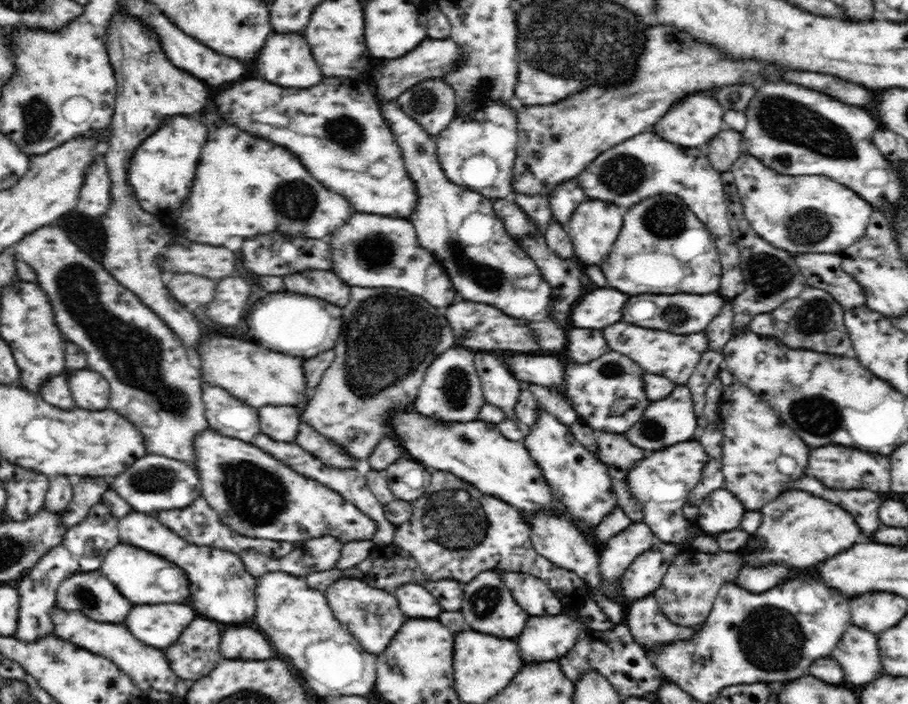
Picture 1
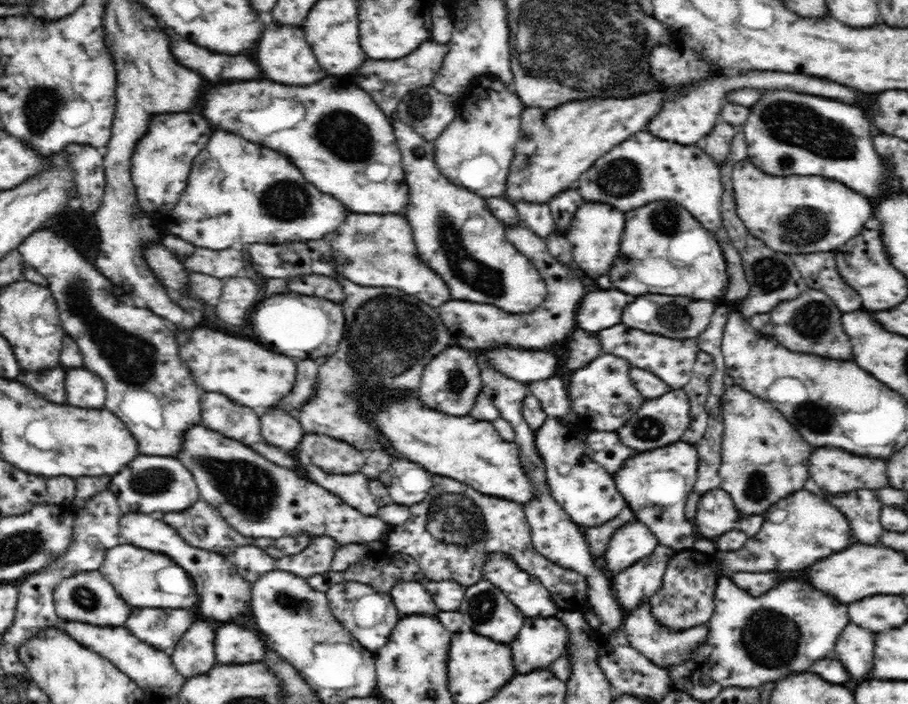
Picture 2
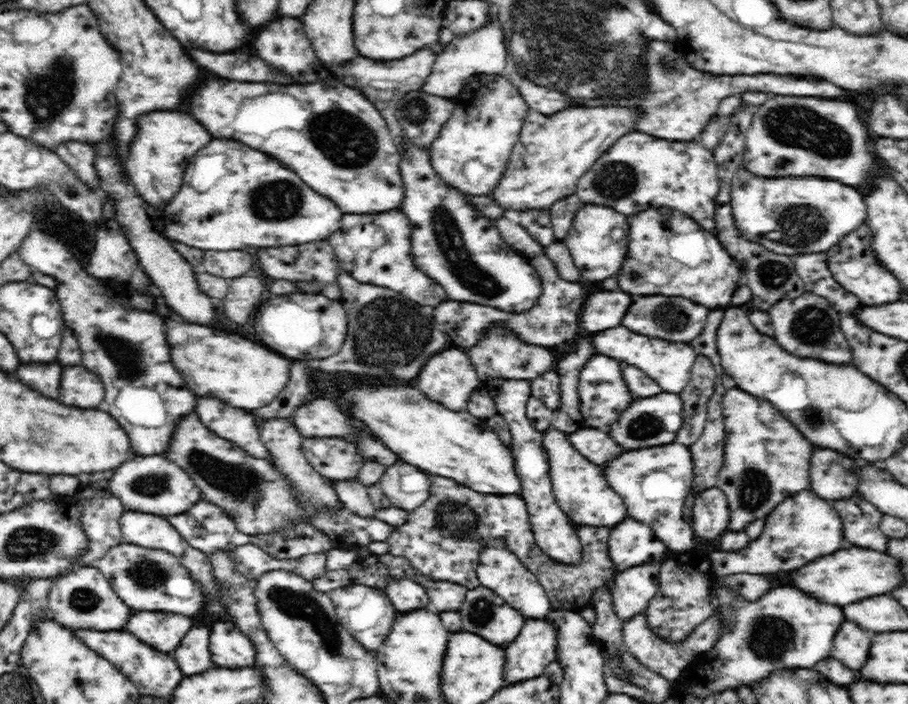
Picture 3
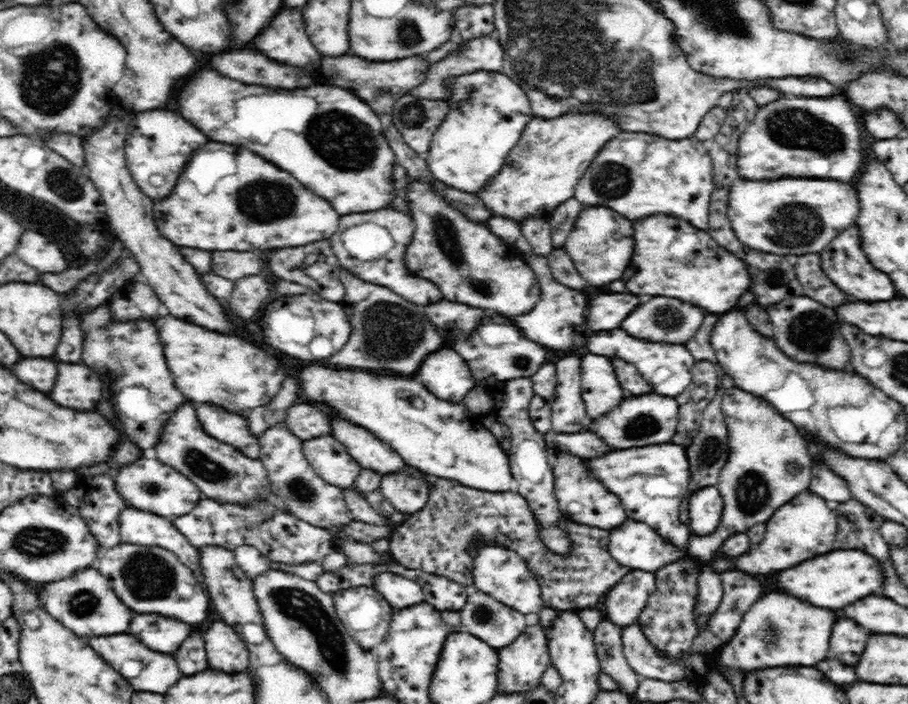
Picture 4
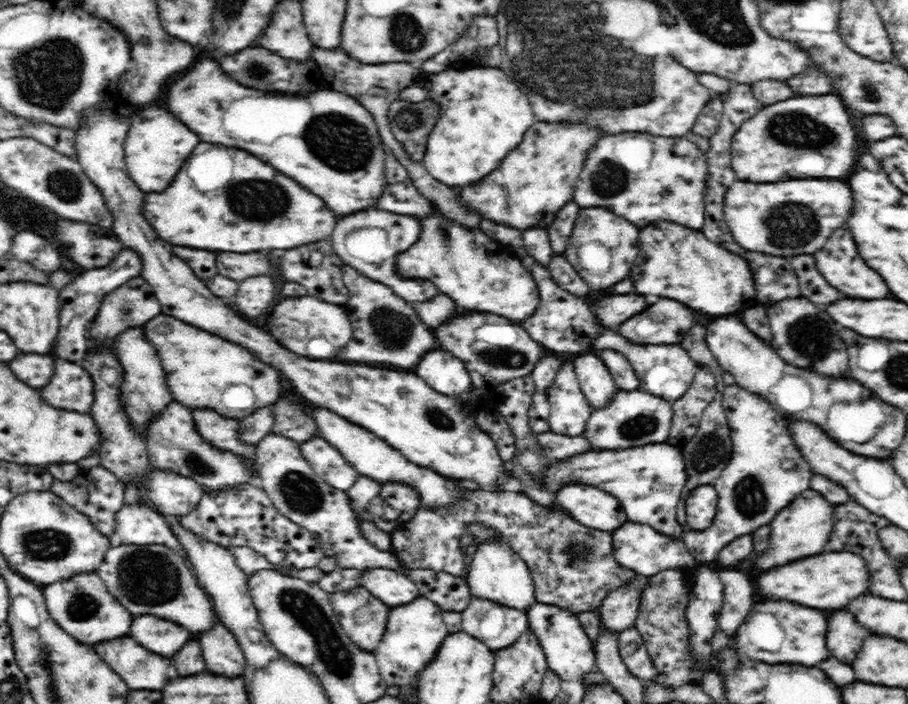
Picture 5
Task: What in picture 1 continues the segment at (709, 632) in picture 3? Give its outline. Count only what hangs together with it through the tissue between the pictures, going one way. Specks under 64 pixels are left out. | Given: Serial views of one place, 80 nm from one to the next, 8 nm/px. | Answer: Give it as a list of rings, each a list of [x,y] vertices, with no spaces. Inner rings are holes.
[[[653,594],[635,600],[629,606],[624,624],[630,629],[634,641],[645,650],[654,645],[688,641],[696,632],[696,627],[681,627],[666,619],[660,613]]]

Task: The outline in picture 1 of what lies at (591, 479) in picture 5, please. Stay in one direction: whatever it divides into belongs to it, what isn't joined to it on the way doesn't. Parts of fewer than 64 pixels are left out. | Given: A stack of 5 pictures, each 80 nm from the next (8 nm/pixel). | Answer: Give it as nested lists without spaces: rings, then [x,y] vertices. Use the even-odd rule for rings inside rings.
[[[698,438],[696,440],[684,441],[680,443],[673,444],[671,447],[662,448],[662,450],[650,451],[650,456],[646,456],[646,458],[641,458],[639,460],[640,464],[636,462],[626,476],[628,476],[628,491],[632,492],[632,497],[641,504],[642,513],[642,521],[644,521],[652,532],[658,537],[660,542],[666,544],[673,544],[676,547],[684,550],[684,546],[690,545],[692,542],[693,536],[688,531],[688,524],[690,524],[691,520],[686,520],[686,517],[683,514],[682,508],[688,502],[688,492],[700,482],[700,476],[702,476],[702,468],[704,468],[704,464],[706,464],[708,460],[707,452],[704,451],[702,445],[698,442]]]

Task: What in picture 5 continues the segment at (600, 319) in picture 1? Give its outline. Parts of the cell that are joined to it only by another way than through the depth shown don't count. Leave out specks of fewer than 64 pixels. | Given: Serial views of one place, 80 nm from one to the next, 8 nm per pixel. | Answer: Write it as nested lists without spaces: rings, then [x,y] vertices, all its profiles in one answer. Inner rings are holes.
[[[644,295],[610,296],[596,304],[598,320],[606,328],[614,328],[620,326],[624,320],[636,316],[636,312],[644,312],[644,308],[652,303]]]

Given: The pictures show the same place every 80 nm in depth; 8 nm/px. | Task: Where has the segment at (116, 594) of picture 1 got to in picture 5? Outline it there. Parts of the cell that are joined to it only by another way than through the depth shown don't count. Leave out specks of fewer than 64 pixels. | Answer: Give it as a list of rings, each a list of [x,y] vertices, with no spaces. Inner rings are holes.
[[[77,573],[78,576],[42,587],[45,606],[50,616],[68,635],[88,646],[100,641],[114,640],[126,636],[132,624],[132,614],[118,604],[118,600],[108,592],[107,585],[94,573]]]

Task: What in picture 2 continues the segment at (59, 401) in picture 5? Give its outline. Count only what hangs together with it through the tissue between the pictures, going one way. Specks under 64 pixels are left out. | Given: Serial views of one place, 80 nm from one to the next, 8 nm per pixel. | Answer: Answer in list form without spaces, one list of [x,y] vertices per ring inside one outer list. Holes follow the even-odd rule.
[[[84,368],[68,370],[68,384],[64,386],[64,391],[68,405],[92,409],[105,407],[106,385],[96,374]]]

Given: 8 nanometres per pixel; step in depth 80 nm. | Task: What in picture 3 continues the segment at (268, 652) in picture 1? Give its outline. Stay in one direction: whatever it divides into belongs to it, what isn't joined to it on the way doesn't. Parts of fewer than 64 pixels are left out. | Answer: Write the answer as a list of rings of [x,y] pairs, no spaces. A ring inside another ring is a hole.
[[[232,621],[212,626],[212,662],[224,668],[244,668],[254,664],[256,649],[249,635],[236,630]]]

